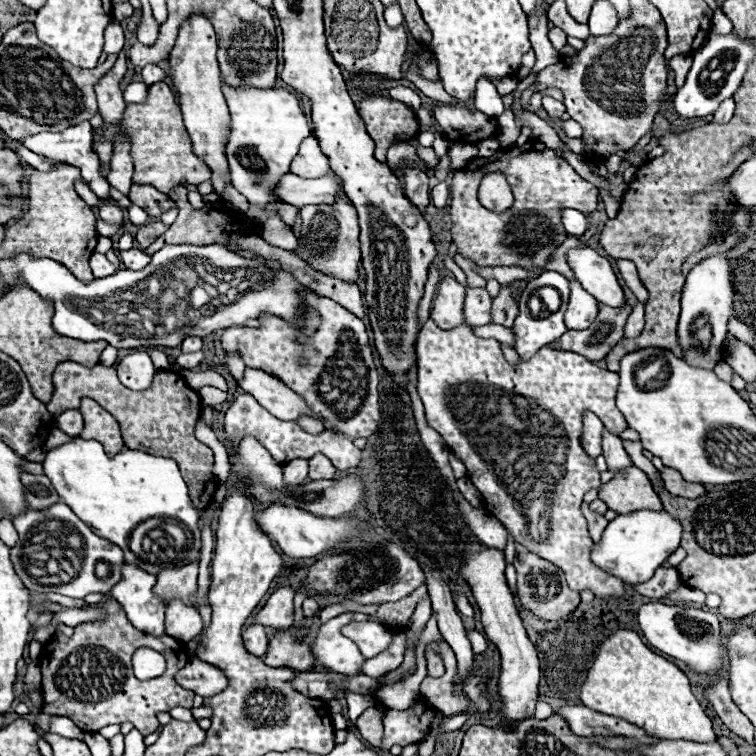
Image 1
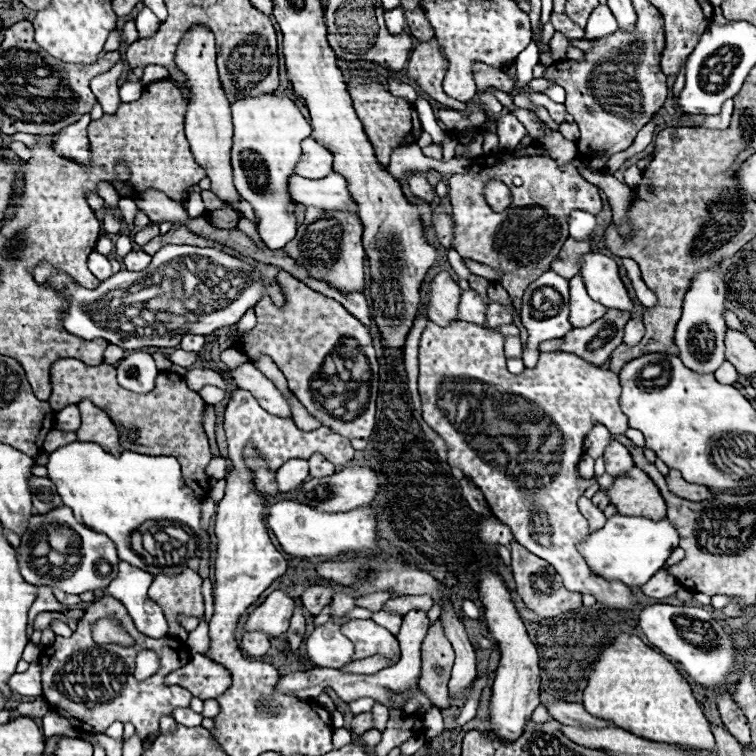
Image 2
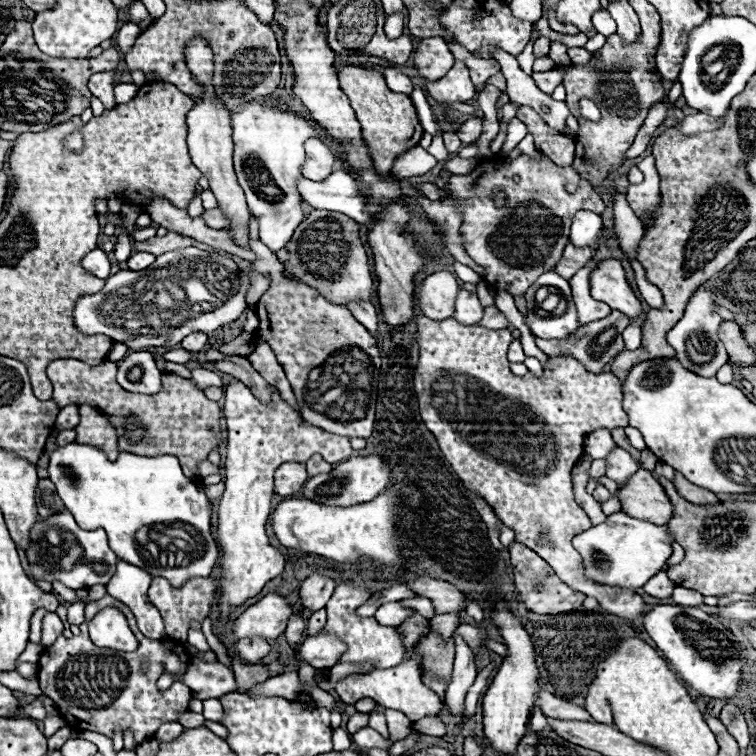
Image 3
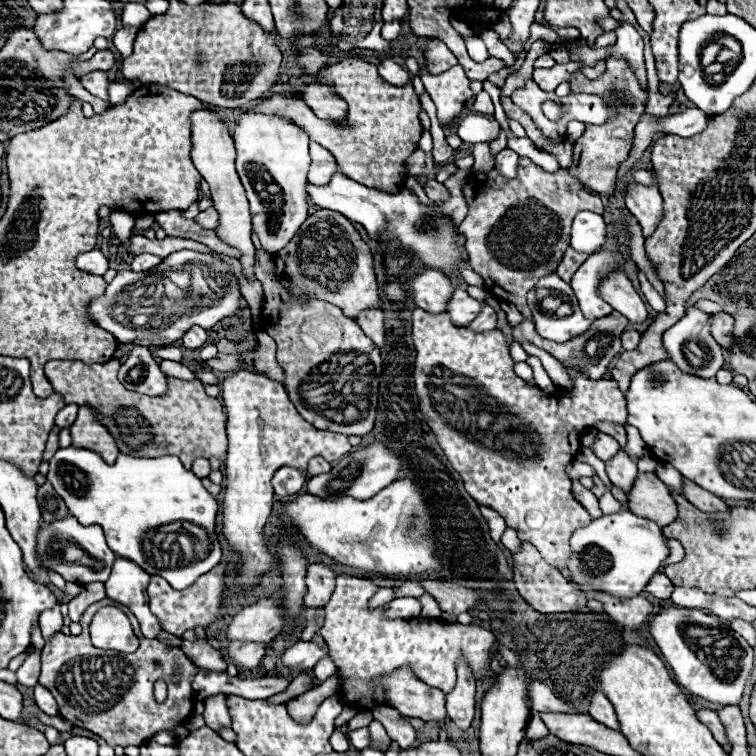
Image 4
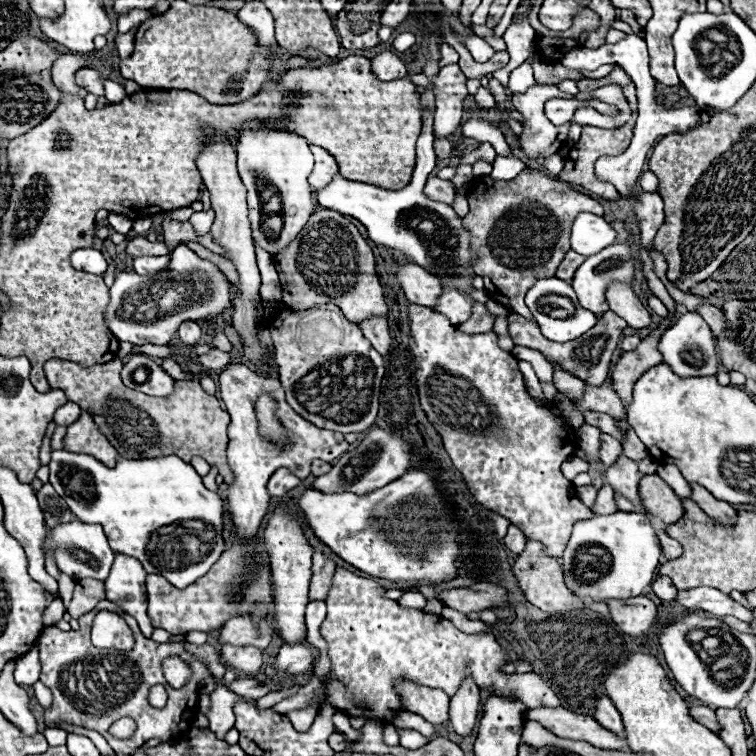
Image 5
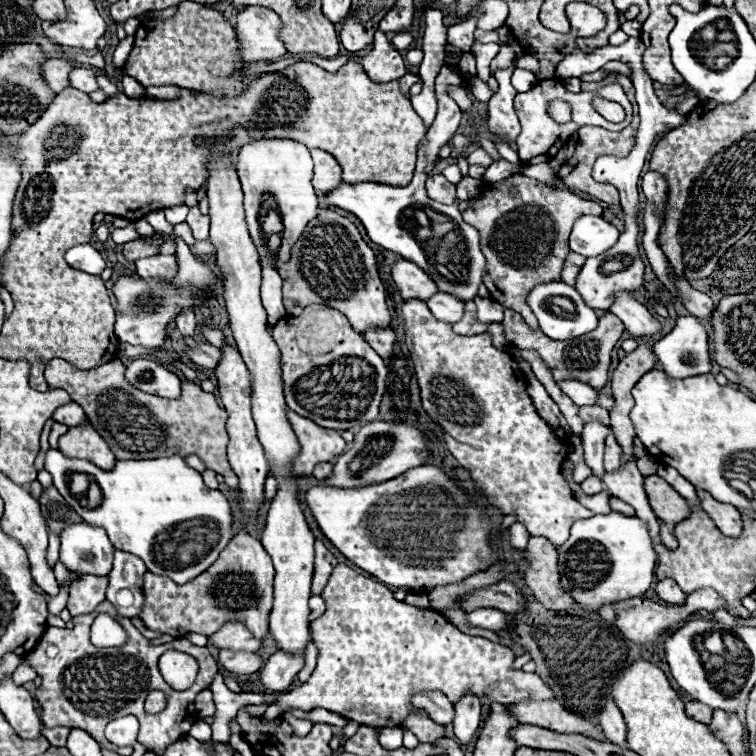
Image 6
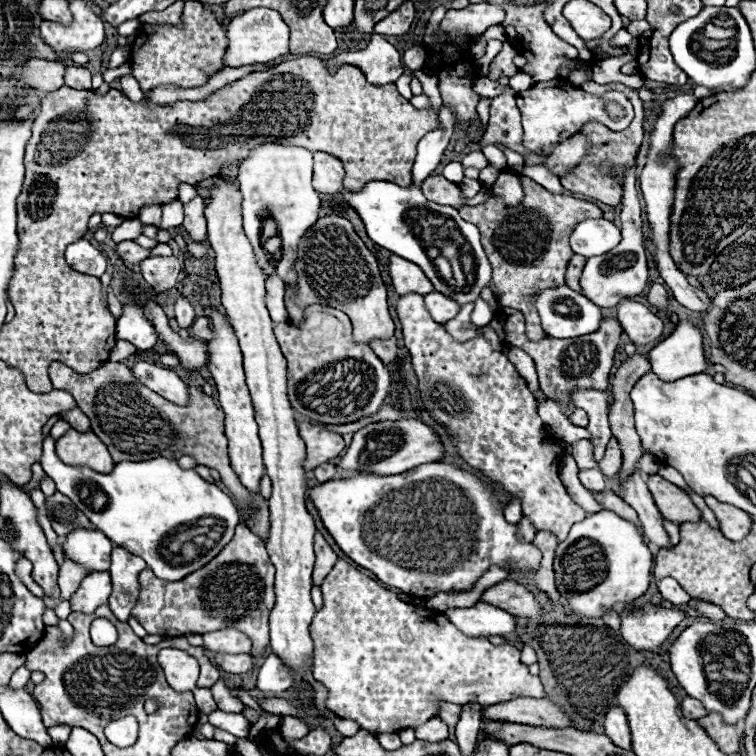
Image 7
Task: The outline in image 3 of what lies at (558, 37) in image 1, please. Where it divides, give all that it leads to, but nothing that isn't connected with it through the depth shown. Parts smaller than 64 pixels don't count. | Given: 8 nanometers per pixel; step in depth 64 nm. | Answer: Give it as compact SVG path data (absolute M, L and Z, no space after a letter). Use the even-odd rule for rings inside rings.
M552 42L552 46L550 46L550 58L558 64L558 66L566 66L566 64L570 64L570 58L568 58L568 54L566 54L566 46L564 44L560 44L560 42Z

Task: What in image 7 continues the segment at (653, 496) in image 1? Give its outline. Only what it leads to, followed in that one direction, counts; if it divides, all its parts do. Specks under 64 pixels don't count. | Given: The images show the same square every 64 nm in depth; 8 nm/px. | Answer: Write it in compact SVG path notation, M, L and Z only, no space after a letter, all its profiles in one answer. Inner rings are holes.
M654 474L648 478L648 488L660 508L660 514L670 522L696 522L702 520L700 508L692 502L690 494L676 484L664 480L662 476Z

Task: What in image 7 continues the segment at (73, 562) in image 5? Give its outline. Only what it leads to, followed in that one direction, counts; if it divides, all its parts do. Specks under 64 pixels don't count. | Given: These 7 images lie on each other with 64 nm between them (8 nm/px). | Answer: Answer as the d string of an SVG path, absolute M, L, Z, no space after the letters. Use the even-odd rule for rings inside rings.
M74 530L66 536L64 552L90 572L104 572L110 568L112 542L100 530Z

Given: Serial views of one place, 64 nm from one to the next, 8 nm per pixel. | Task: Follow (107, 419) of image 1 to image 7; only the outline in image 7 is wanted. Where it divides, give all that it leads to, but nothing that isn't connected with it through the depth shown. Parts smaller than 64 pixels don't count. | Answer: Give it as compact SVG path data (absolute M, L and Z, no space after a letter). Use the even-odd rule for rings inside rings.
M68 430L56 440L56 454L68 466L88 466L100 474L108 474L114 468L110 452L94 432L80 434L76 430Z

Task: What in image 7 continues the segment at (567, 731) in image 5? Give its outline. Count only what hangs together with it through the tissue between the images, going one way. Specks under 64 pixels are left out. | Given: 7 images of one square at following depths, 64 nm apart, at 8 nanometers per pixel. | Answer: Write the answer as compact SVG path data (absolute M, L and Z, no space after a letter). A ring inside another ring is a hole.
M514 698L508 702L490 704L482 708L482 716L488 720L506 720L546 728L572 726L570 718L554 702L548 702L546 698Z

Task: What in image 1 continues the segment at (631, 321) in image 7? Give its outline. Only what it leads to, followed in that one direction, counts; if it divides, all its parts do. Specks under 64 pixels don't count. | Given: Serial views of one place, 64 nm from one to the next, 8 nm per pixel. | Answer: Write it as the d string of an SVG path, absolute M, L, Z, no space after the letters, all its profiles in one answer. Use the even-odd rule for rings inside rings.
M574 248L568 252L568 264L572 266L582 288L588 290L588 294L592 294L598 302L612 308L626 306L624 292L608 258L600 256L592 248Z

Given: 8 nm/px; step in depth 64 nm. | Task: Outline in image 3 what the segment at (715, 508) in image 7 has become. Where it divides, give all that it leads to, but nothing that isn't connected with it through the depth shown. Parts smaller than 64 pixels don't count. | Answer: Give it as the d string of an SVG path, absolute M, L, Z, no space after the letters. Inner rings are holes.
M676 472L674 486L676 486L676 490L678 490L678 494L682 498L686 498L688 502L692 502L696 506L716 506L716 504L720 504L720 500L716 498L716 494L700 488L700 486L696 486L692 482L688 482L680 472Z

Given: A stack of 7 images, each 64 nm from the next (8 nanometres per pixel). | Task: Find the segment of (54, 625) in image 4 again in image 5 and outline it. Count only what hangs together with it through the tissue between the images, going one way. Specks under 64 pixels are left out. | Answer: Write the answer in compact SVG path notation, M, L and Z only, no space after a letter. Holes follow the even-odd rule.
M54 598L44 612L44 628L50 628L50 626L54 626L54 622L62 620L62 614L64 614L62 598Z

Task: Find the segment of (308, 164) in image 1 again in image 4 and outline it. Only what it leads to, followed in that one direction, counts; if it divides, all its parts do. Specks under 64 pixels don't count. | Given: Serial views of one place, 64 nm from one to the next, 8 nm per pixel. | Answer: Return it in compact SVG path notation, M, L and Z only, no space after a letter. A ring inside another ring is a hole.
M310 142L310 156L312 156L312 166L308 172L308 182L312 182L314 186L324 186L324 182L328 182L332 174L338 172L336 160L326 148L322 148L316 142Z

